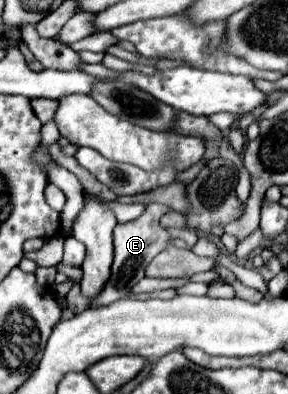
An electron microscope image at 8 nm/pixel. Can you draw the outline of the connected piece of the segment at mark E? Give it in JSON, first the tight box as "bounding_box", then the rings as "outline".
{"bounding_box":[91,204,173,306],"outline":[[[147,204],[145,212],[125,224],[117,224],[113,230],[113,242],[115,242],[115,260],[111,266],[111,278],[105,284],[103,292],[99,294],[99,298],[95,298],[91,304],[93,306],[103,306],[103,304],[111,304],[115,300],[121,300],[125,296],[131,294],[131,288],[145,276],[145,268],[147,264],[159,254],[163,252],[167,246],[171,246],[173,238],[169,236],[169,232],[165,228],[161,228],[159,218],[169,212],[171,208],[165,204]]]}

